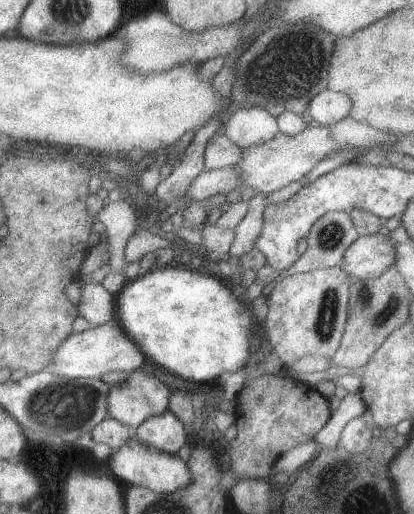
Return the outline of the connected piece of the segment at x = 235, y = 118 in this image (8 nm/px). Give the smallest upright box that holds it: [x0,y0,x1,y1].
[224,108,281,149]

